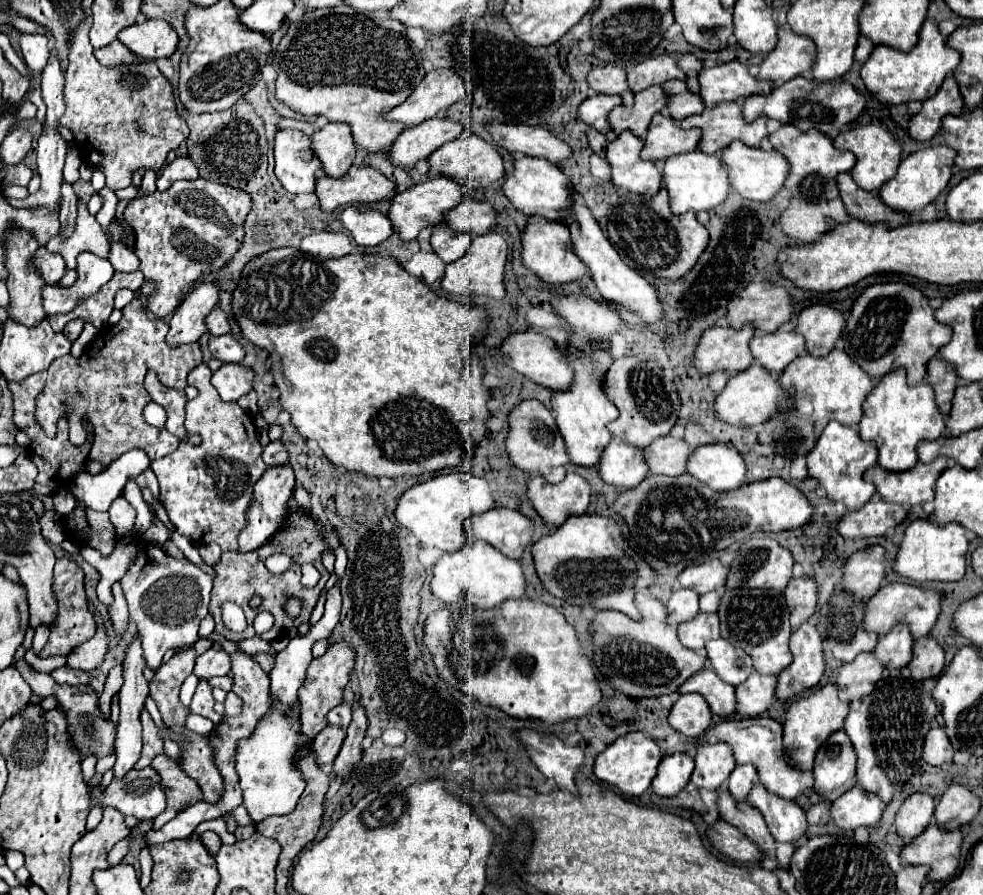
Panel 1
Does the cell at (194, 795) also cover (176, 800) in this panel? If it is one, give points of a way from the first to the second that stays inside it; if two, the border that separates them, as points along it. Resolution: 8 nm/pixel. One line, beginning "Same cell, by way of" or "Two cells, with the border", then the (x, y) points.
Same cell, by way of (185, 797)

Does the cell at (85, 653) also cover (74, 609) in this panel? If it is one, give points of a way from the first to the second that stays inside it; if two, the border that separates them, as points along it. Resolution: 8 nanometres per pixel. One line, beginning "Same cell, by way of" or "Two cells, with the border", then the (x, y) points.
Two cells, with the border (67, 656), (75, 647), (92, 639), (92, 636), (96, 633), (94, 617), (91, 615), (86, 604), (88, 599)

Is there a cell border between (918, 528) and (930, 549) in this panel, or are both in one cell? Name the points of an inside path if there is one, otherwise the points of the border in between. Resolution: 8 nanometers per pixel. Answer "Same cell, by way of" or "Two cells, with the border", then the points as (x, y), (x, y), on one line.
Same cell, by way of (928, 536)

